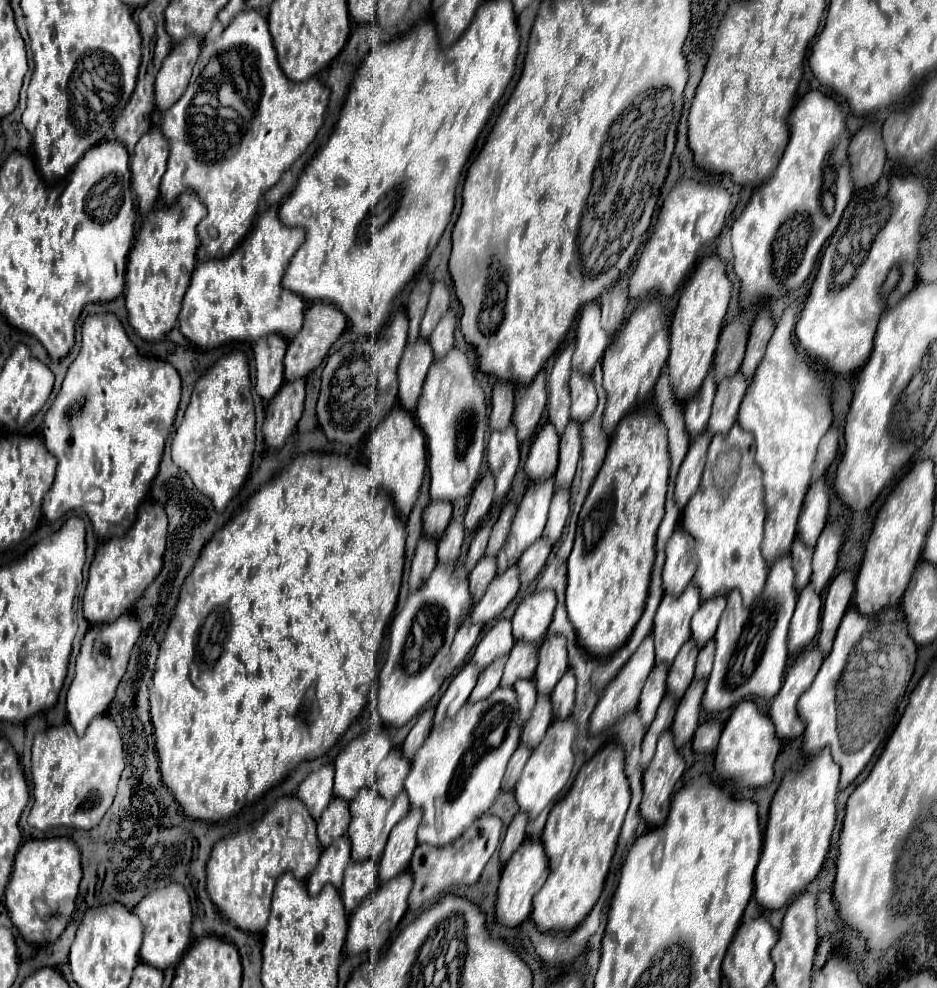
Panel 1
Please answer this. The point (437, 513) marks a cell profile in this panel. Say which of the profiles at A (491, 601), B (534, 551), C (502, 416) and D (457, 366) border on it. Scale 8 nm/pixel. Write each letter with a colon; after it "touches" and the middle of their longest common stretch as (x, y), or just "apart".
A: apart
B: apart
C: apart
D: touches (442, 499)

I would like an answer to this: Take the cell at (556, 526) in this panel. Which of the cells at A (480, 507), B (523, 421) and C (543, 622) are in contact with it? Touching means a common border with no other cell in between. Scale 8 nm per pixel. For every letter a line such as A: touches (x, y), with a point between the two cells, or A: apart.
A: apart
B: apart
C: apart

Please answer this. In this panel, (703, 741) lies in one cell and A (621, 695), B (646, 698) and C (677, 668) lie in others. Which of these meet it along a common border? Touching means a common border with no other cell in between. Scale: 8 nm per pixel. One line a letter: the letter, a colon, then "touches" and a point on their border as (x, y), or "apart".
A: apart
B: apart
C: apart

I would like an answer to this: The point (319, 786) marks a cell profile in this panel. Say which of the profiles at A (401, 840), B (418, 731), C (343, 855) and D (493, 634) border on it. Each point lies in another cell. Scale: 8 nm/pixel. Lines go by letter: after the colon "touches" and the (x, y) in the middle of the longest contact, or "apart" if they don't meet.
A: apart
B: apart
C: apart
D: apart

